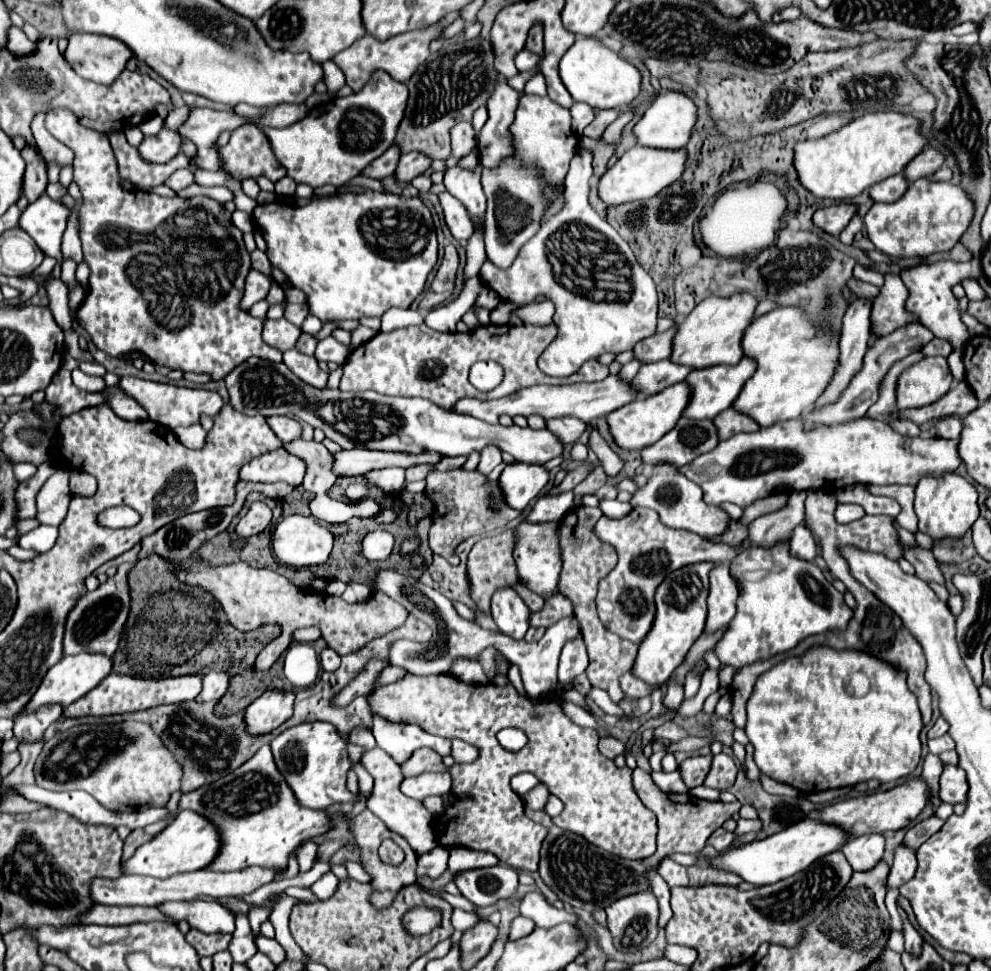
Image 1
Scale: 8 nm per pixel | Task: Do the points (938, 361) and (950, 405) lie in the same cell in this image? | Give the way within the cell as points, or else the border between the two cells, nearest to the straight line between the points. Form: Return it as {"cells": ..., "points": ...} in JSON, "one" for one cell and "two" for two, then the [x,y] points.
{"cells":"two","points":[[898,411],[910,411],[912,409],[929,407],[931,404],[937,403],[942,397],[947,395],[947,392],[949,392],[955,382]]}

